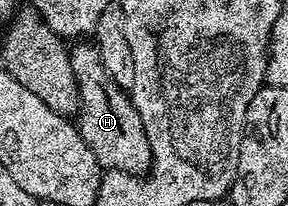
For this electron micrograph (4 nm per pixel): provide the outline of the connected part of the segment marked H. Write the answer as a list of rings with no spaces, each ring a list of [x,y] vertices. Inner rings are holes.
[[[78,43],[69,50],[72,70],[78,84],[78,112],[76,124],[78,134],[84,143],[96,155],[103,170],[124,171],[135,175],[146,175],[152,164],[152,151],[148,143],[148,135],[144,131],[144,123],[140,123],[140,115],[134,102],[130,100],[127,90],[122,89],[108,75],[104,63],[100,59],[100,51],[93,43]]]

